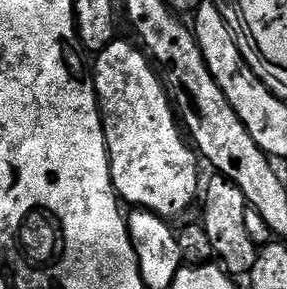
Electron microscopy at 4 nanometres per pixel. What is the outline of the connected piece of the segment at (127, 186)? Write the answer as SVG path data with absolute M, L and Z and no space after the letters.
M134 41L131 42L111 42L103 50L98 51L96 58L99 59L96 60L95 66L93 62L95 95L99 97L99 115L103 118L103 131L107 137L111 185L126 205L128 202L128 207L151 210L163 219L171 220L174 214L187 209L194 198L196 201L200 197L201 162L181 129L180 119L168 95L167 87L163 85L162 77L157 73L150 57Z

